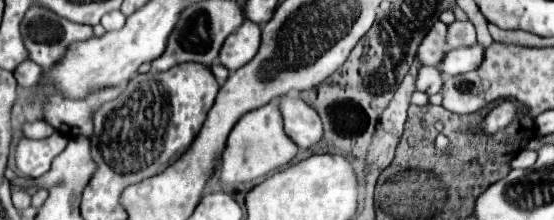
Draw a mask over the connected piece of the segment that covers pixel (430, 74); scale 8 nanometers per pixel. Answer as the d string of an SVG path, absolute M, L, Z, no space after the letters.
M423 66L417 76L417 90L427 94L437 94L441 92L443 82L445 82L445 74L437 66Z

